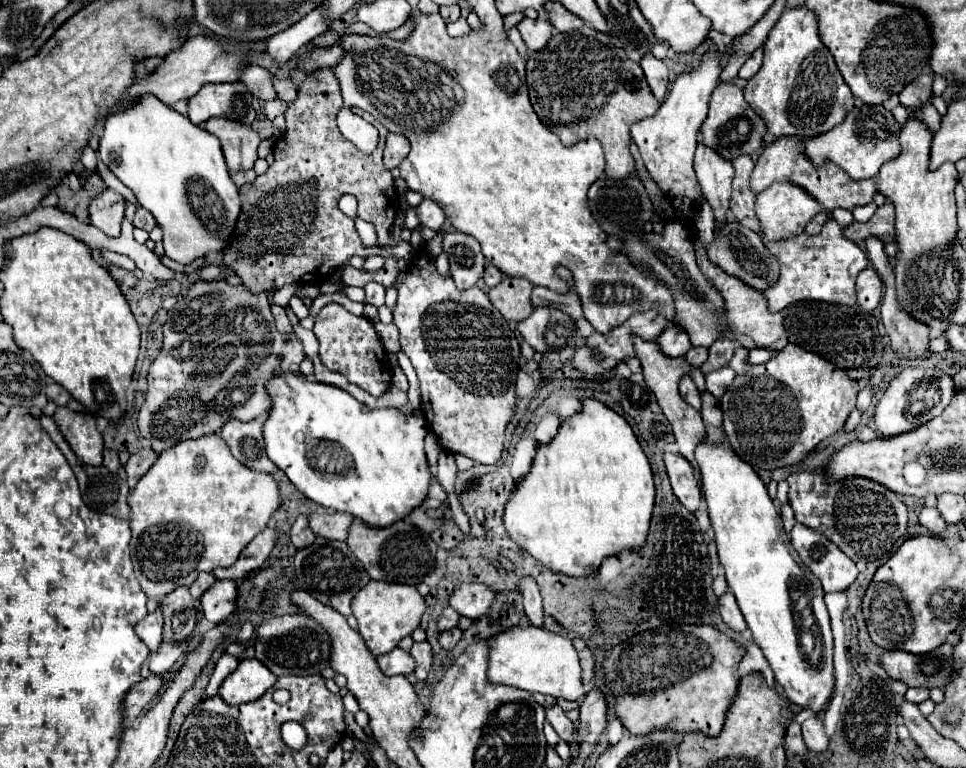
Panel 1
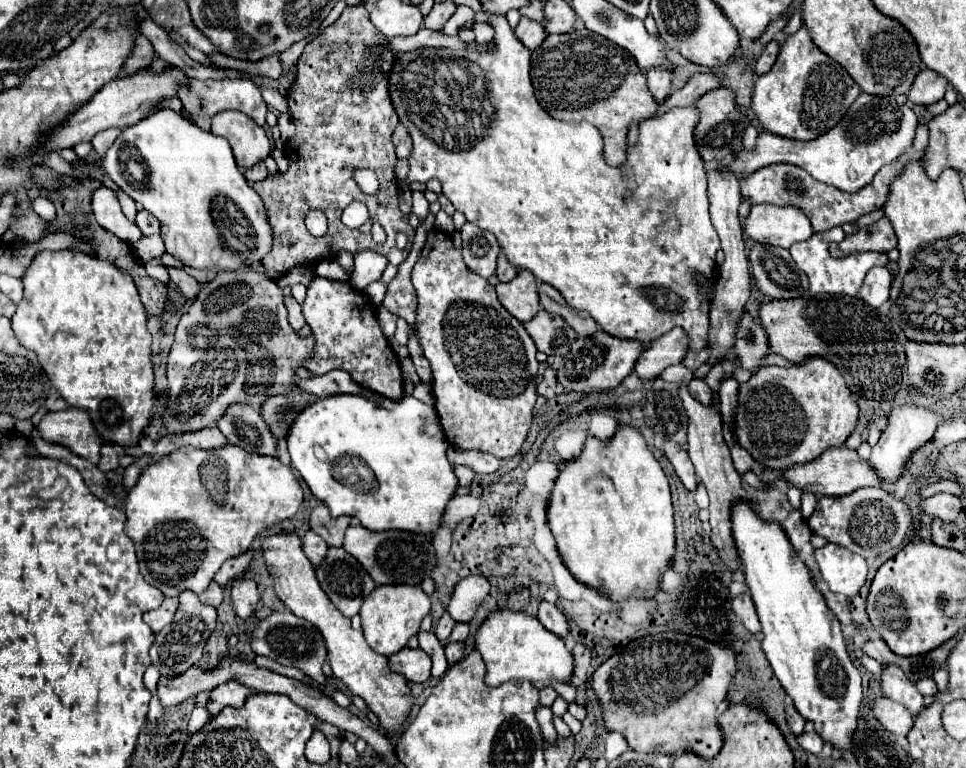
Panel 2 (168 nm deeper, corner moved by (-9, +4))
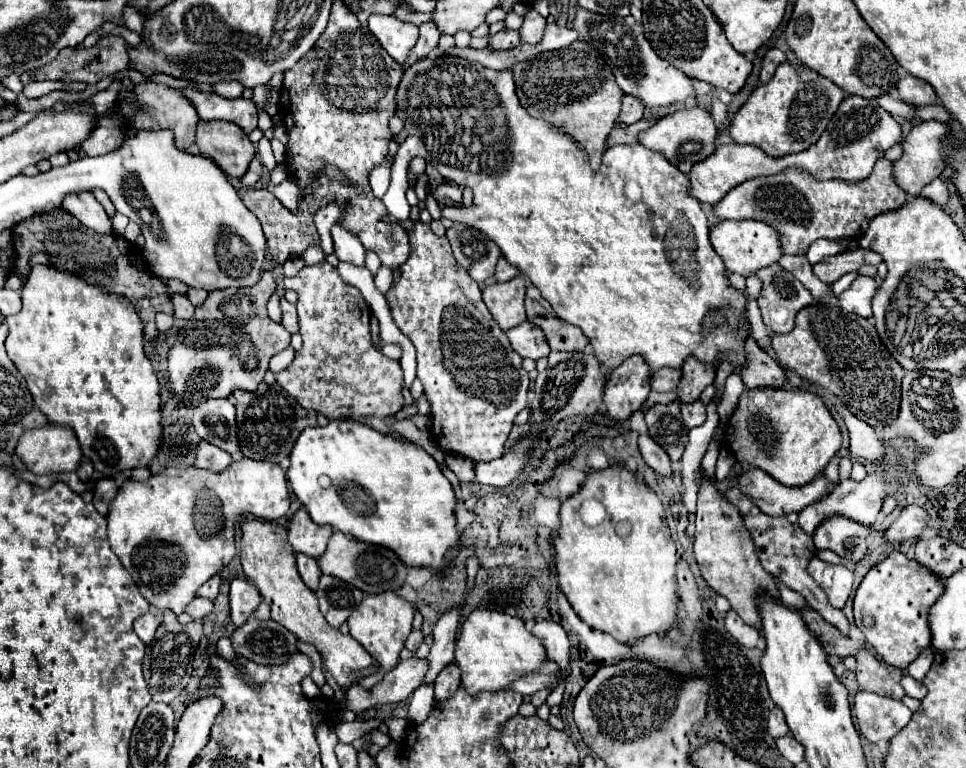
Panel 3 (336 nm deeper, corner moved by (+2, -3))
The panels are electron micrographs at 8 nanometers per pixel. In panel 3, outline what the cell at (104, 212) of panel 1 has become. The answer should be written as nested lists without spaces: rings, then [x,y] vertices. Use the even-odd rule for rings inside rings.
[[[91,192],[69,194],[63,200],[61,208],[73,214],[83,226],[95,230],[97,234],[113,234],[111,218],[105,214],[103,206],[97,202],[97,198]]]

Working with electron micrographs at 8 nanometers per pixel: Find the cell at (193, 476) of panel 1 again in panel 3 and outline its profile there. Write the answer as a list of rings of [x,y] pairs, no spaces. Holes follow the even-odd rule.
[[[241,458],[239,462],[231,462],[231,466],[227,466],[221,474],[213,474],[211,470],[201,470],[195,466],[165,466],[161,472],[151,474],[145,482],[135,478],[125,480],[125,484],[119,488],[119,494],[109,504],[107,536],[111,550],[133,576],[147,602],[159,610],[169,608],[175,614],[181,614],[195,598],[195,592],[233,560],[237,520],[243,516],[253,516],[257,520],[279,520],[287,514],[289,502],[287,478],[279,464]]]

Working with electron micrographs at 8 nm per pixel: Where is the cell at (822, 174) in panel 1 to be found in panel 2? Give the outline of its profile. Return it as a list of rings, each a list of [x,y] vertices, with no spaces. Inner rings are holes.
[[[898,159],[896,163],[890,163],[884,169],[880,169],[880,175],[876,175],[874,181],[868,187],[862,187],[862,191],[846,193],[846,191],[840,191],[836,187],[830,187],[830,185],[824,185],[824,183],[812,179],[812,175],[806,173],[804,169],[800,169],[800,167],[782,165],[780,163],[780,165],[762,167],[756,173],[748,175],[740,183],[740,193],[742,193],[742,199],[746,199],[752,205],[758,205],[758,203],[772,203],[772,205],[778,205],[778,207],[794,205],[794,207],[798,207],[800,211],[806,213],[806,217],[812,223],[812,229],[816,233],[822,233],[822,231],[828,231],[832,227],[840,227],[844,223],[852,223],[858,217],[880,209],[886,203],[890,183],[902,171],[904,171],[904,161]]]

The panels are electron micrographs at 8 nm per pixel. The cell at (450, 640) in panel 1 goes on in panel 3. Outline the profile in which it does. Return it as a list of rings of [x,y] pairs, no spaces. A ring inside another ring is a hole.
[[[451,662],[435,678],[435,700],[449,698],[459,688],[459,684],[461,684],[461,670],[455,666],[455,662]]]

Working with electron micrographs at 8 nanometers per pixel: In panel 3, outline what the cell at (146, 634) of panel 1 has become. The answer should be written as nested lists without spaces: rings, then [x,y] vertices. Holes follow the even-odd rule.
[[[151,608],[145,616],[141,616],[141,618],[135,620],[133,630],[135,630],[135,634],[147,644],[147,642],[153,638],[153,634],[155,634],[155,630],[157,630],[157,626],[159,626],[161,622],[163,622],[163,612],[157,610],[157,608]]]

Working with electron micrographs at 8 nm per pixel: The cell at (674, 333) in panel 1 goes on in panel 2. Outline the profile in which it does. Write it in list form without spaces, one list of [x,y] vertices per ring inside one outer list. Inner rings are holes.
[[[680,327],[668,331],[660,339],[650,343],[650,349],[646,347],[644,353],[638,357],[634,365],[634,373],[642,379],[642,383],[650,379],[658,379],[660,373],[674,365],[680,363],[680,359],[688,353],[688,337]]]

